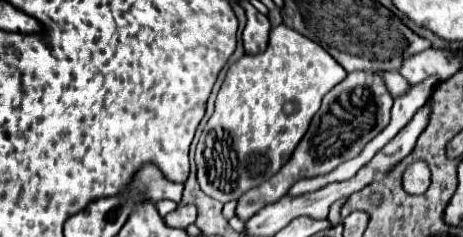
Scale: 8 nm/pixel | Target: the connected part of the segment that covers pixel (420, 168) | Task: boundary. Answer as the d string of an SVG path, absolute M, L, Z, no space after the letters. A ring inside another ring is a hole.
M417 161L404 171L403 173L403 188L411 195L421 195L425 193L425 189L429 187L429 167L424 161Z

